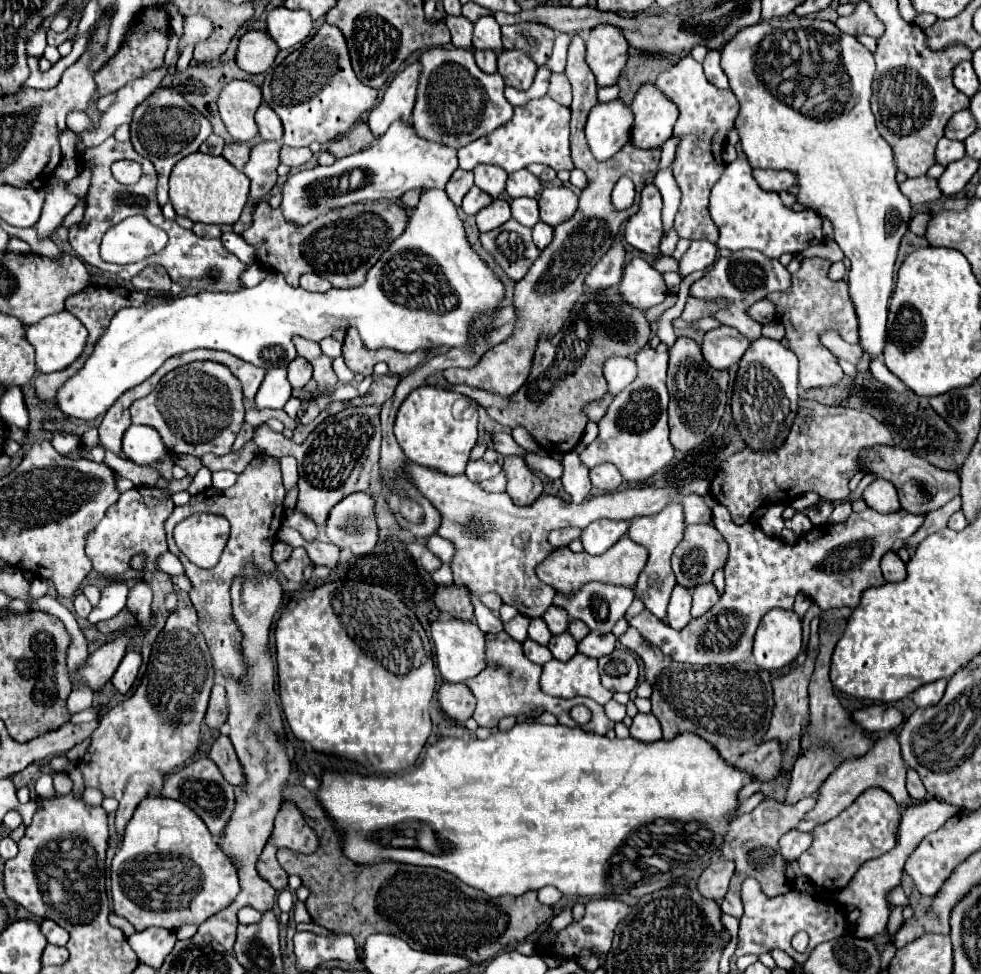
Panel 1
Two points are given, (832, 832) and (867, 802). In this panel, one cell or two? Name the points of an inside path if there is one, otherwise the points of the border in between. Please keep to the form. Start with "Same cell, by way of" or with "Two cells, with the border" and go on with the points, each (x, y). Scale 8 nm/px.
Same cell, by way of (853, 823)

